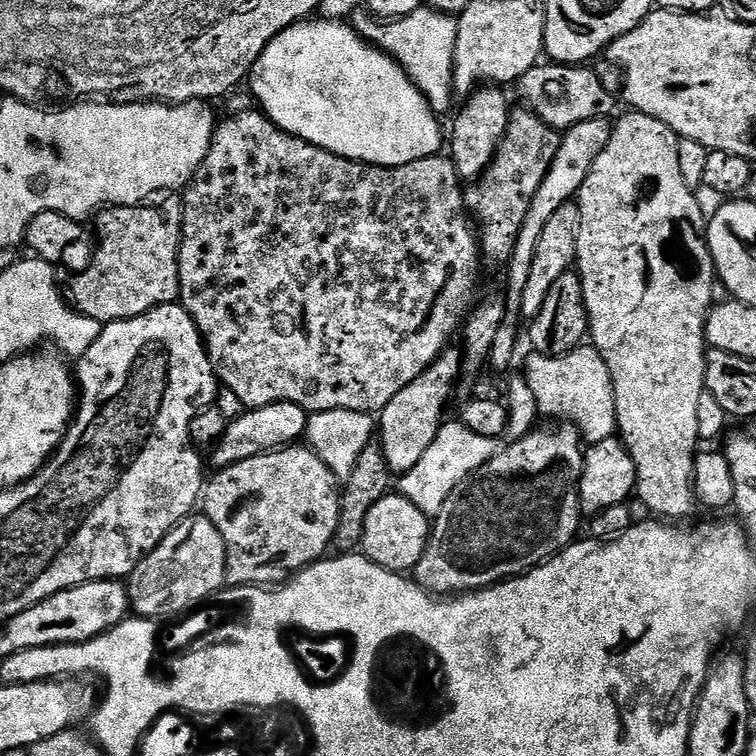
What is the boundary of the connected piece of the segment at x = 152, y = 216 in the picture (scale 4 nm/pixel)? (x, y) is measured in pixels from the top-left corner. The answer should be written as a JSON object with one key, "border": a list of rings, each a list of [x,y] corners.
{"border":[[[181,205],[148,207],[152,206],[103,209],[94,220],[96,236],[100,239],[96,253],[66,288],[67,295],[68,292],[72,295],[71,307],[99,320],[101,325],[141,316],[179,297],[180,225],[184,222]]]}

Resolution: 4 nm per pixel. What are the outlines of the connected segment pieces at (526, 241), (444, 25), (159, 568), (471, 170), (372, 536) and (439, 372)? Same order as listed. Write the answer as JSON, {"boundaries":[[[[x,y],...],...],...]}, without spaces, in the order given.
{"boundaries":[[[[607,119],[578,122],[577,125],[565,131],[561,135],[560,145],[558,146],[558,152],[554,155],[553,164],[550,166],[545,178],[542,179],[542,184],[538,186],[537,193],[534,194],[533,201],[526,213],[525,222],[522,224],[521,232],[517,235],[516,245],[506,265],[506,271],[508,271],[508,286],[504,290],[504,297],[507,302],[506,318],[503,319],[502,324],[498,328],[497,337],[491,343],[491,354],[489,356],[489,365],[498,372],[504,372],[509,368],[516,352],[518,336],[520,334],[521,337],[522,334],[522,328],[520,332],[520,320],[522,321],[523,315],[521,310],[522,294],[526,290],[526,278],[530,278],[530,266],[534,260],[534,250],[538,244],[538,238],[542,234],[542,226],[546,226],[546,222],[550,220],[551,215],[559,210],[561,205],[569,203],[579,193],[580,187],[584,185],[586,178],[590,174],[592,163],[596,161],[598,154],[602,154],[602,150],[606,150],[606,142],[610,142],[613,125],[608,123]]],[[[422,6],[418,10],[414,10],[414,14],[410,14],[401,20],[372,22],[376,24],[368,24],[365,28],[362,28],[362,35],[369,44],[375,44],[381,52],[387,52],[392,59],[400,64],[404,73],[416,84],[417,90],[428,100],[433,112],[444,114],[444,111],[451,106],[452,100],[454,101],[452,67],[454,66],[454,50],[456,49],[456,39],[458,38],[456,22],[457,17],[455,16],[447,16],[445,12],[435,12],[433,8]]],[[[193,514],[183,520],[173,532],[166,534],[164,541],[133,570],[131,576],[127,577],[128,603],[131,611],[140,618],[176,615],[179,617],[181,614],[203,605],[213,594],[219,593],[221,591],[220,583],[223,585],[225,580],[226,549],[222,534],[216,529],[214,522],[208,520],[207,516]]],[[[480,86],[463,101],[464,109],[456,116],[450,132],[450,159],[461,181],[472,182],[484,175],[495,158],[503,136],[507,133],[510,105],[496,86]]],[[[387,494],[364,517],[362,552],[381,568],[408,574],[424,557],[430,535],[430,516],[399,494]]],[[[452,351],[441,352],[421,376],[414,378],[410,386],[398,390],[398,394],[394,394],[394,398],[390,398],[390,402],[378,413],[378,441],[392,474],[414,470],[440,432],[440,425],[445,419],[444,407],[452,396],[456,380],[458,384],[462,376],[461,353]]]]}

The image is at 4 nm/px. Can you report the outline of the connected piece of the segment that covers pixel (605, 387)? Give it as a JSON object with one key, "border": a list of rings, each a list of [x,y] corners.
{"border":[[[581,345],[568,352],[567,356],[532,354],[529,357],[522,375],[528,380],[541,413],[560,412],[559,417],[579,428],[581,439],[590,446],[615,435],[616,407],[612,379],[605,360],[593,345]]]}

